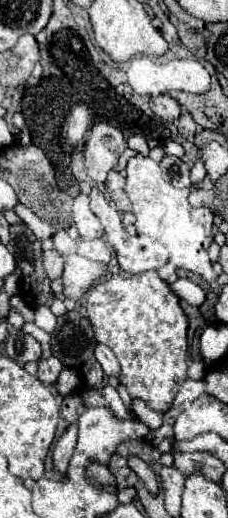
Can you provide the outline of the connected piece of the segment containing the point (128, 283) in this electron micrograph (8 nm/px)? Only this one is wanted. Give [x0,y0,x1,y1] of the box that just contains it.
[86,271,188,411]

